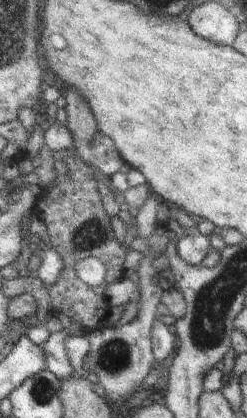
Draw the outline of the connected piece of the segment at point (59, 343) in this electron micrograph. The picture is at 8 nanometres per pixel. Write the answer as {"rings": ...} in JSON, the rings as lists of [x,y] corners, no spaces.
{"rings":[[[52,326],[51,335],[41,345],[41,349],[45,353],[45,367],[61,381],[69,379],[75,372],[69,363],[67,351],[65,351],[65,339],[68,335],[64,329]]]}

